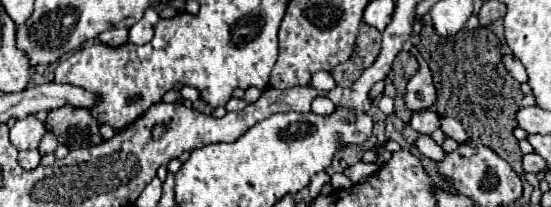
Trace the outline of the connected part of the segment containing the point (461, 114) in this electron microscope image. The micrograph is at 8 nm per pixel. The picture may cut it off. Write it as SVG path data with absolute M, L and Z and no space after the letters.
M423 25L421 43L417 45L421 57L427 61L437 89L437 103L431 107L437 115L455 117L465 131L471 133L471 145L485 145L505 159L519 175L523 175L523 153L513 131L519 127L515 113L523 109L523 93L519 83L501 63L501 41L489 27L473 31L461 29L453 37L439 37L433 25Z

